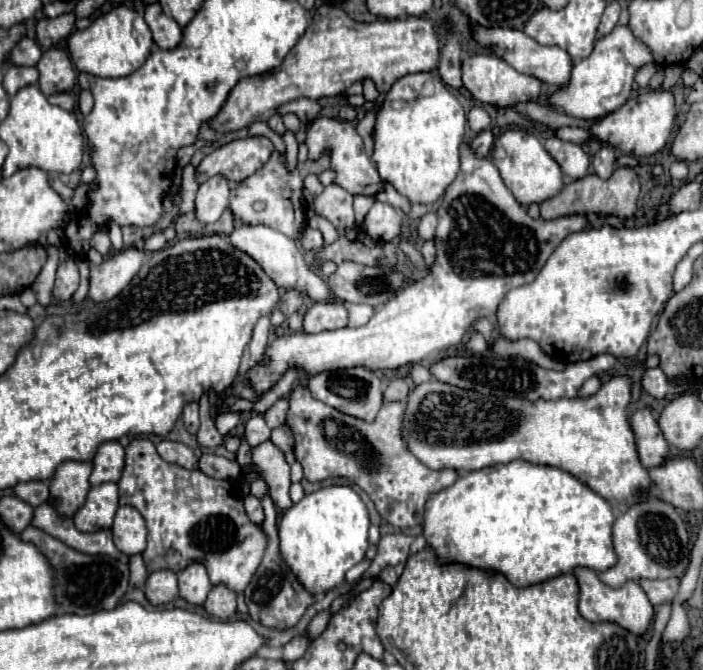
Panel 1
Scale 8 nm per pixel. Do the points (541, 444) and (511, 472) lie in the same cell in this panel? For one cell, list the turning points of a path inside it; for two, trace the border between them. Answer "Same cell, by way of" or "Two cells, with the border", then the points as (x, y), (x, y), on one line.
Two cells, with the border (472, 471), (511, 463), (516, 459), (523, 459), (524, 461), (534, 462), (534, 465), (558, 466), (558, 469), (569, 470), (570, 472)

